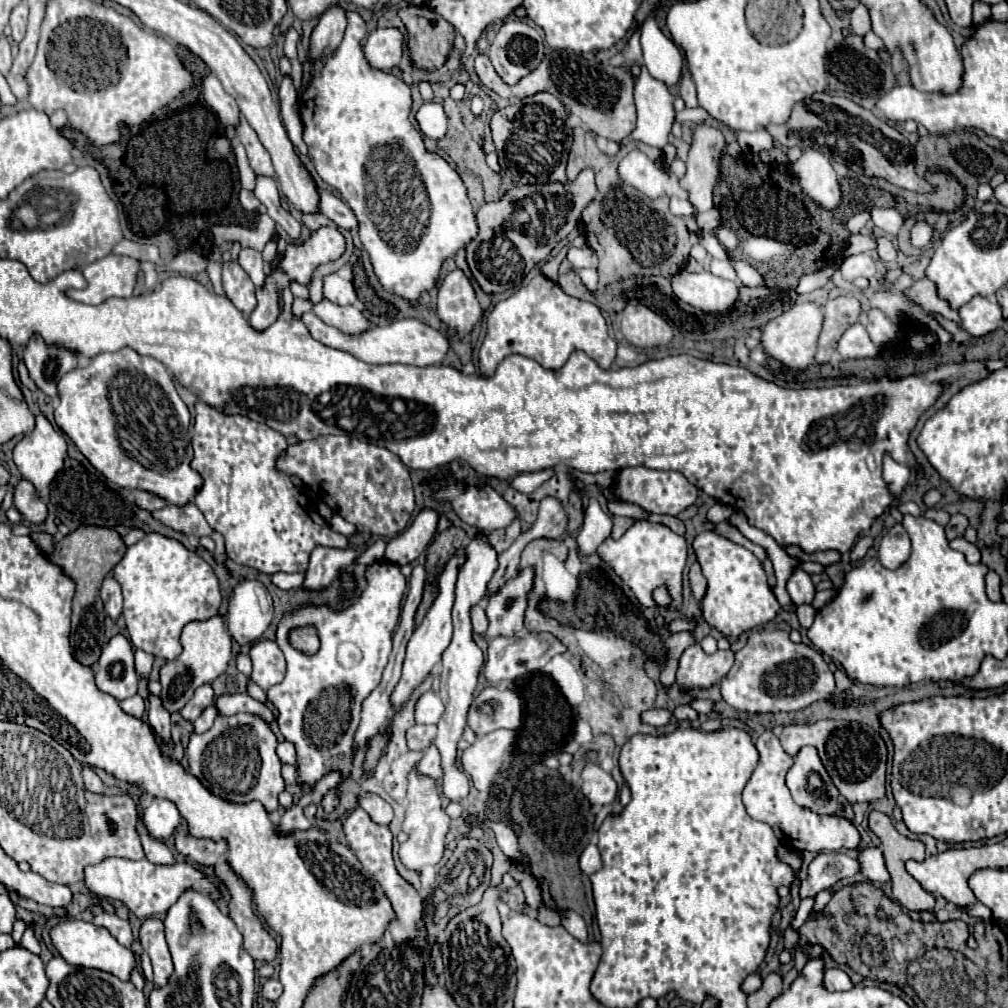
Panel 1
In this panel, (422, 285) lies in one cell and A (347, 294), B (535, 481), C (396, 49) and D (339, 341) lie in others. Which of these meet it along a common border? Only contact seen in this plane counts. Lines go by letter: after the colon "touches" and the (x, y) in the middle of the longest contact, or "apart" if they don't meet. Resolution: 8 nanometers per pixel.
A: apart
B: apart
C: touches (366, 57)
D: apart

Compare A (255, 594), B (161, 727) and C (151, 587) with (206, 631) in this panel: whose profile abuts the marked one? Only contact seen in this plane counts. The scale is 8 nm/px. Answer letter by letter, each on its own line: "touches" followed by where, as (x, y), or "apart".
A: touches (226, 627)
B: touches (164, 704)
C: touches (180, 634)

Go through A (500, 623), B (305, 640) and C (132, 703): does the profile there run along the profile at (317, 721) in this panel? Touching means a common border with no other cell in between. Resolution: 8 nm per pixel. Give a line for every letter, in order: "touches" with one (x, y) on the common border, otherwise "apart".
A: apart
B: touches (298, 648)
C: apart

